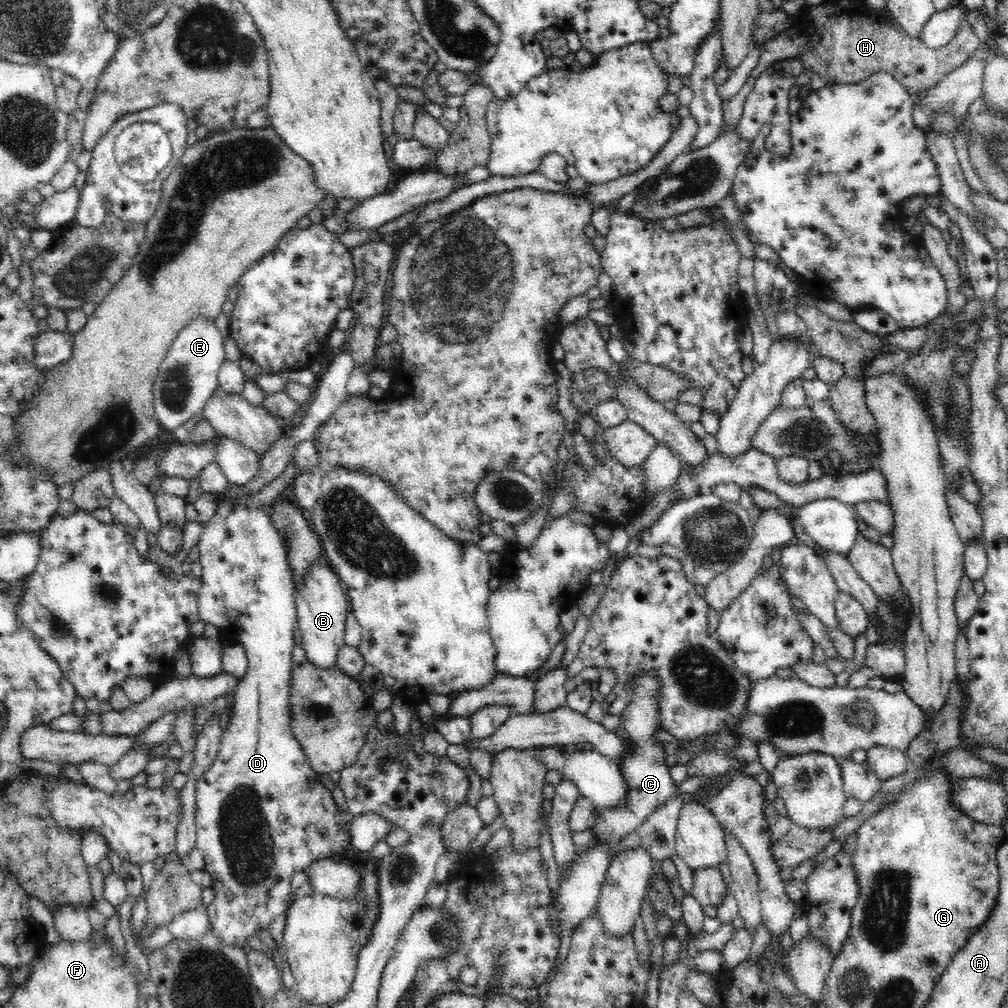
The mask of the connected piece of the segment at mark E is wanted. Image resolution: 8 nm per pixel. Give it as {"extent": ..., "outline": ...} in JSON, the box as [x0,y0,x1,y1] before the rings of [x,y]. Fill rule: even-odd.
{"extent":[153,317,225,430],"outline":[[[196,317],[175,336],[170,350],[159,364],[153,384],[153,405],[160,424],[174,430],[193,416],[201,415],[203,406],[219,386],[217,379],[225,361],[224,336],[210,317]]]}

